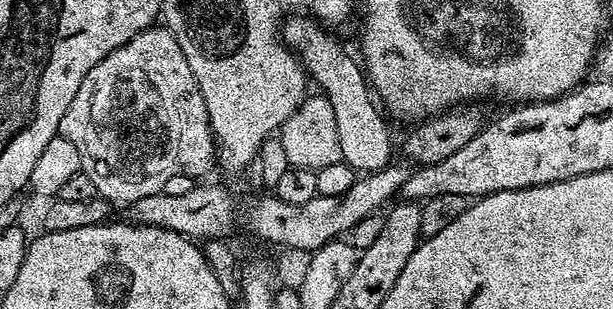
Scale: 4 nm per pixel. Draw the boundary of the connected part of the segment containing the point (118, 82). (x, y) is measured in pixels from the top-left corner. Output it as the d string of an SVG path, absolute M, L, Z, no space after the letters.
M165 26L146 29L92 66L88 78L80 82L72 106L60 118L58 130L80 150L82 171L92 178L98 195L119 206L161 192L168 178L176 175L202 178L216 164L216 141L202 91L192 74L192 66L188 66L188 58L184 58L184 50L180 50L180 42Z

